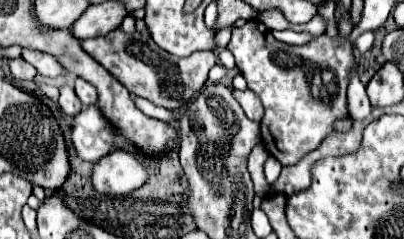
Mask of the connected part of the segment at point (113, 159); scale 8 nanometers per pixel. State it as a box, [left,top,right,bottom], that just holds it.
[90,150,148,196]

